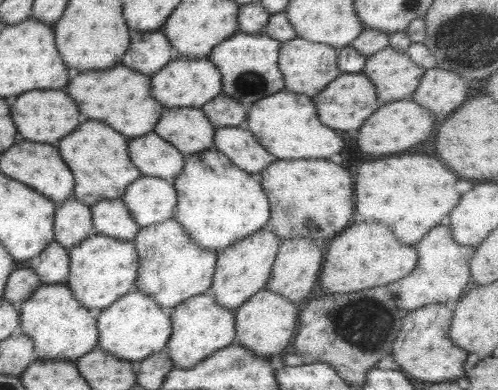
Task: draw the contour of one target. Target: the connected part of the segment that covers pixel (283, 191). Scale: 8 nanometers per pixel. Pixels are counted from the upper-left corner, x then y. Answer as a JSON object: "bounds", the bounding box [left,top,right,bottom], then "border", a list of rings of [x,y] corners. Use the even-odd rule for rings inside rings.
{"bounds":[258,159,353,240],"border":[[[276,159],[262,170],[258,178],[270,202],[270,217],[263,225],[263,230],[274,232],[282,240],[297,237],[317,240],[317,238],[333,238],[349,226],[353,216],[353,180],[349,170],[341,168],[339,164],[319,159],[311,161]]]}

